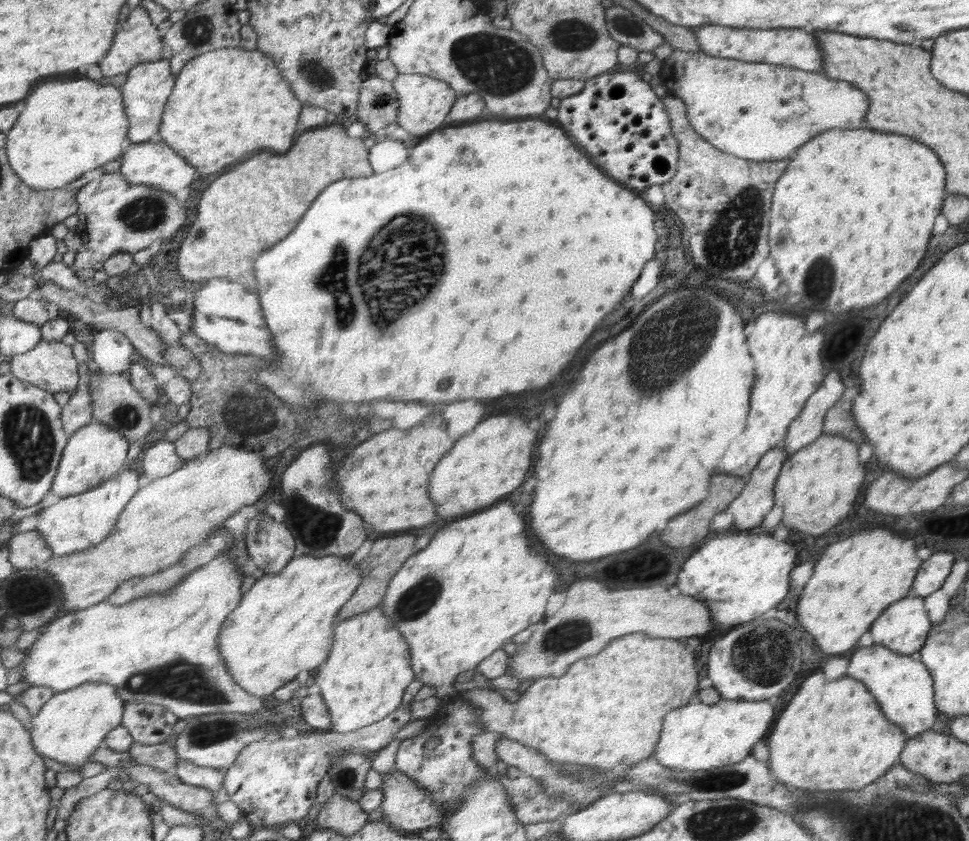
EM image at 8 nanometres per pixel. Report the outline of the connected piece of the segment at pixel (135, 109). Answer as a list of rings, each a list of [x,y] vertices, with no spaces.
[[[170,59],[145,62],[129,72],[129,81],[121,87],[126,110],[131,120],[129,141],[133,144],[146,143],[158,139],[170,97],[177,85],[177,75]]]

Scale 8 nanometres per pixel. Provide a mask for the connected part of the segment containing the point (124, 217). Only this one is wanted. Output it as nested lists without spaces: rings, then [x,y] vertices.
[[[121,171],[103,173],[94,179],[81,190],[78,200],[81,206],[75,231],[82,240],[82,247],[72,266],[75,270],[94,268],[98,262],[105,263],[118,253],[134,255],[154,248],[160,241],[174,237],[188,220],[188,212],[180,206],[176,194],[149,184],[133,184]]]

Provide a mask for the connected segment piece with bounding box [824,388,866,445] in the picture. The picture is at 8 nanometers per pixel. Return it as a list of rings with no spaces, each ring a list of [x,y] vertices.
[[[848,388],[841,400],[826,413],[824,432],[835,434],[842,438],[847,438],[858,442],[866,442],[866,438],[862,438],[862,430],[858,428],[856,420],[854,420],[852,402],[858,396],[858,392],[854,388]]]

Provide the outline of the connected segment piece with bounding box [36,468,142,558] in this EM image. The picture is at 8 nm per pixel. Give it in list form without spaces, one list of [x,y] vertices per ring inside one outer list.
[[[125,468],[122,473],[84,494],[61,499],[49,508],[42,508],[37,518],[36,531],[42,531],[56,558],[90,550],[109,539],[116,530],[122,514],[125,513],[141,489],[140,472]]]

